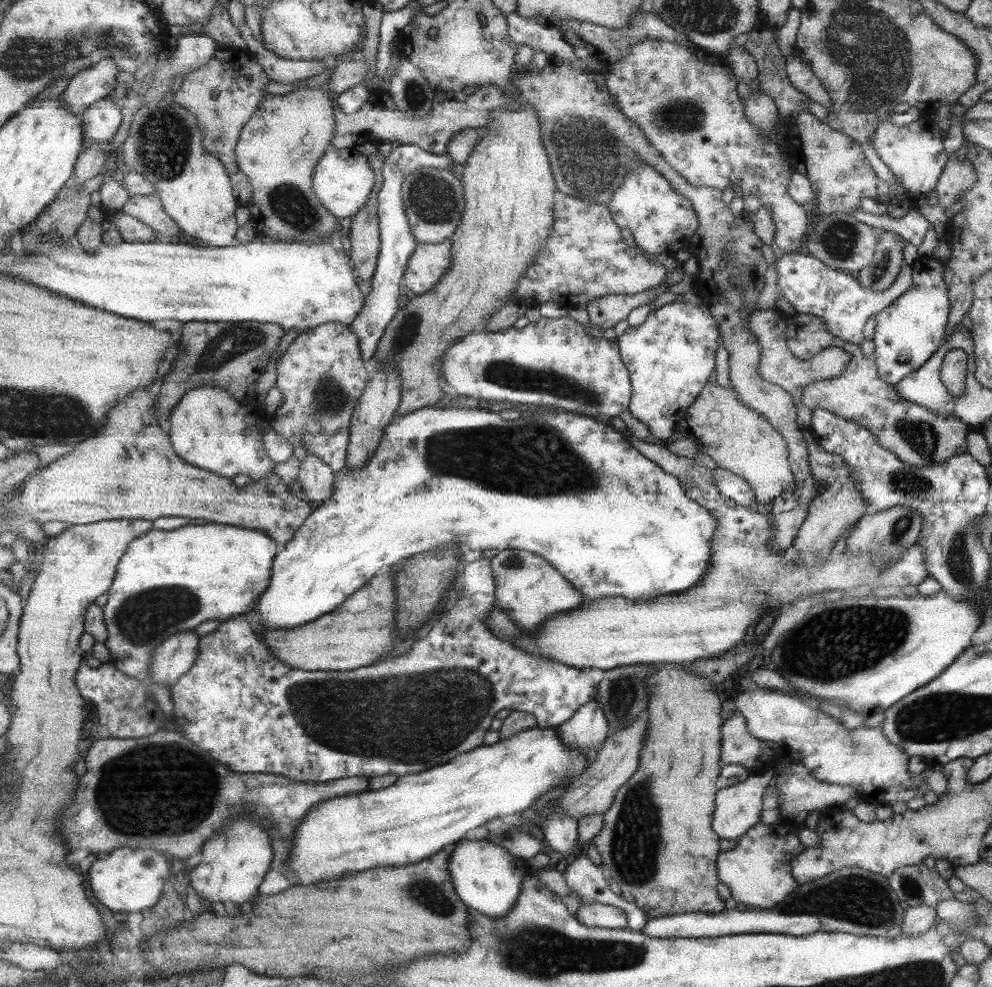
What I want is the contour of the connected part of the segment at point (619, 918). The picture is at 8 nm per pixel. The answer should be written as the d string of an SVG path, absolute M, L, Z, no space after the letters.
M595 901L580 905L577 917L585 926L589 927L625 929L629 925L626 913L619 907Z

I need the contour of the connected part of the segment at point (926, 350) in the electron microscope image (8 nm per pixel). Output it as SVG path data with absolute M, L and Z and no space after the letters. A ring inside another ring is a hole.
M919 256L910 265L912 285L875 315L872 337L874 361L883 382L896 386L903 377L925 364L942 345L949 324L950 301L942 278L945 265L938 259Z

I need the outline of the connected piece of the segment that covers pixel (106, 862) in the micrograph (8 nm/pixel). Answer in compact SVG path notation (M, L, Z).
M121 848L113 854L99 858L90 868L90 885L94 896L114 912L125 914L140 910L152 909L162 897L165 879L171 876L171 860L165 860L166 854L155 850L131 850Z

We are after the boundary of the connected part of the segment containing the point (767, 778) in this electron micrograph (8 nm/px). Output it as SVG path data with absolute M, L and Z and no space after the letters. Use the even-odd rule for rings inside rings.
M767 769L760 773L750 773L742 781L739 780L734 785L729 785L719 790L715 801L716 809L712 815L712 829L720 839L727 838L727 840L731 840L731 838L739 838L760 822L759 813L762 809L763 793L765 792L765 787L773 779L773 770Z

